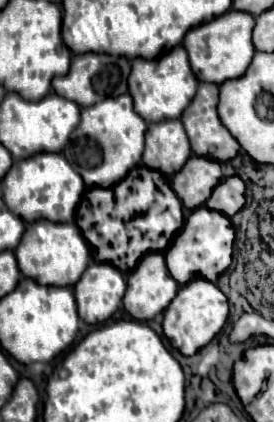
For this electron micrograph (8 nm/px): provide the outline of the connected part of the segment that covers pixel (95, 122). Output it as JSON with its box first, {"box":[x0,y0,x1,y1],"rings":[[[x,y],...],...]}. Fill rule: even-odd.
{"box":[63,94,147,186],"rings":[[[123,94],[119,98],[107,98],[103,102],[97,102],[95,106],[87,106],[81,110],[81,122],[73,130],[69,144],[63,150],[63,156],[79,174],[83,174],[83,180],[87,186],[113,186],[131,170],[131,166],[141,164],[143,154],[143,142],[145,142],[147,122],[135,114],[133,98],[129,94]]]}

